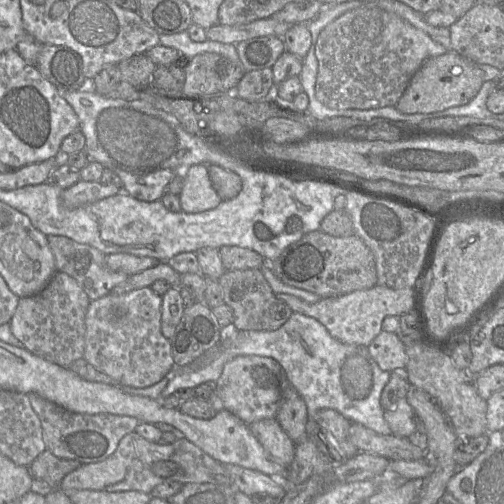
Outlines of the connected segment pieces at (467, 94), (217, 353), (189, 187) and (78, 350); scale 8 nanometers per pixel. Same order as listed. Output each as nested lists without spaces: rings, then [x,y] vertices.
[[[456,51],[427,59],[411,78],[396,104],[403,114],[433,113],[469,103],[484,83],[484,72],[478,65]]]
[[[295,312],[274,331],[239,330],[229,347],[216,347],[208,355],[200,357],[205,363],[199,367],[174,367],[161,397],[166,398],[184,388],[194,389],[205,382],[216,383],[227,362],[247,355],[272,358],[280,364],[286,379],[307,406],[307,436],[312,440],[315,414],[321,409],[334,409],[350,422],[362,424],[381,435],[392,435],[380,403],[381,393],[391,373],[378,366],[367,346],[342,343],[333,338],[316,319]]]
[[[195,164],[188,168],[179,197],[181,209],[186,213],[214,209],[222,201],[210,180],[208,165],[204,164]]]
[[[56,272],[38,294],[20,298],[9,321],[12,334],[36,356],[62,367],[83,358],[85,317],[91,300],[78,282],[64,272]]]

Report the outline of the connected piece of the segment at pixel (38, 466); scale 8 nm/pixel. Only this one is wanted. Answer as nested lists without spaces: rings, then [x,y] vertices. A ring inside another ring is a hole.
[[[45,449],[28,466],[29,472],[34,479],[43,480],[52,488],[59,487],[62,479],[82,464],[75,460],[66,460],[54,456]]]

